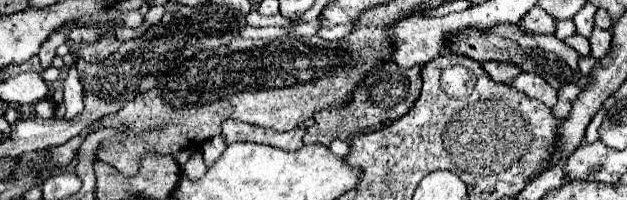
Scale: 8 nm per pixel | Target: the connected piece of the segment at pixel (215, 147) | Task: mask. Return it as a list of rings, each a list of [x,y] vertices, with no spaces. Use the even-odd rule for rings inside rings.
[[[219,134],[219,136],[213,136],[211,140],[207,140],[205,144],[203,144],[203,158],[205,158],[205,162],[207,162],[207,166],[211,166],[221,154],[223,154],[223,150],[227,148],[227,144],[225,144],[225,138],[223,138],[223,134]]]

